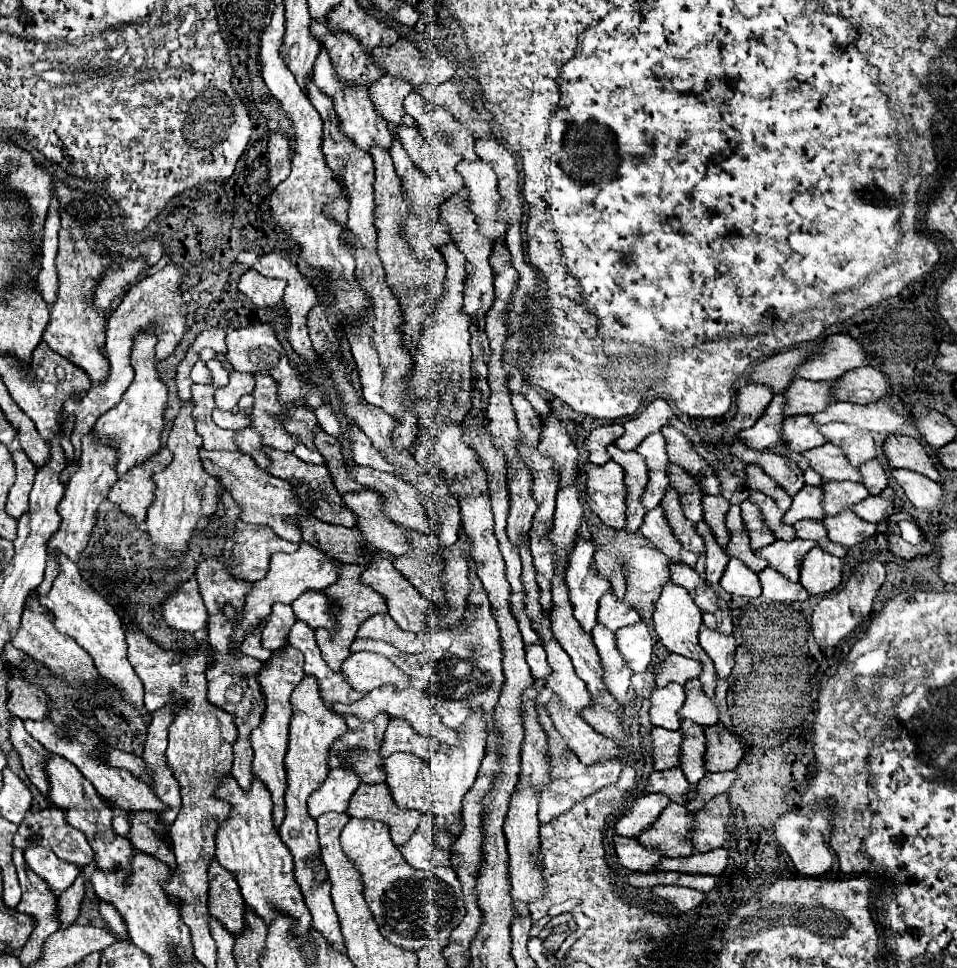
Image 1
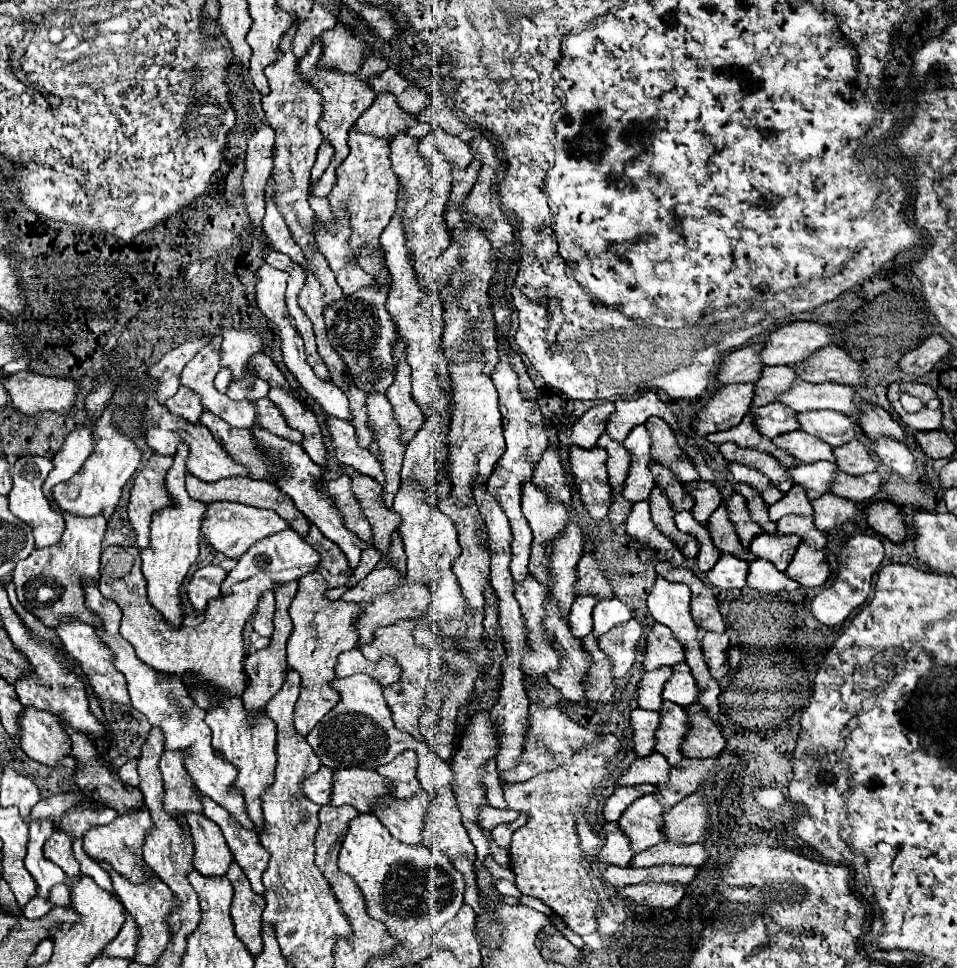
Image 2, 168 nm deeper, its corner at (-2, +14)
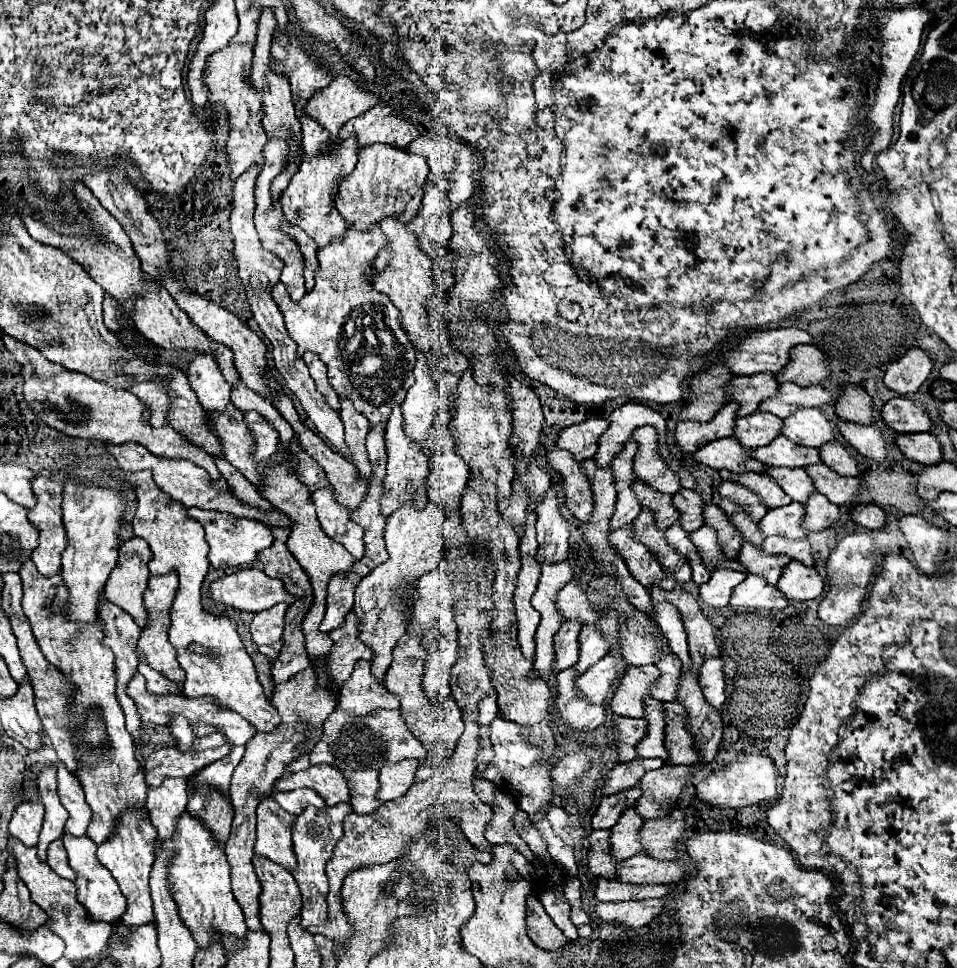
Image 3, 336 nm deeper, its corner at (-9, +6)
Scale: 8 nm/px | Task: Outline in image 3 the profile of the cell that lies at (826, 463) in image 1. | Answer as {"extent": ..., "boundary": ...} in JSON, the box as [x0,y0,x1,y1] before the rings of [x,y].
{"extent":[753,436,821,468],"boundary":[[[777,436],[777,440],[771,442],[771,446],[753,450],[753,456],[767,466],[787,466],[787,468],[805,468],[821,462],[817,448],[795,444],[785,436]]]}

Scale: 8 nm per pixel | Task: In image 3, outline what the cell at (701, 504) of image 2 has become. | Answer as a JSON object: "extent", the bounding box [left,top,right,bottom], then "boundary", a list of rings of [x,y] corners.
{"extent":[673,490,705,532],"boundary":[[[679,490],[673,496],[673,500],[675,500],[675,508],[679,508],[679,512],[683,512],[681,524],[683,524],[683,528],[687,528],[687,532],[695,532],[705,524],[705,518],[703,518],[705,500],[703,500],[701,492]]]}

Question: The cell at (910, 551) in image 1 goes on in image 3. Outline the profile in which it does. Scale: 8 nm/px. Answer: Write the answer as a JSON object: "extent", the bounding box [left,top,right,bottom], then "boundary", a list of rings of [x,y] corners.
{"extent":[853,504,885,530],"boundary":[[[867,504],[867,506],[857,506],[853,512],[853,520],[859,522],[861,526],[869,528],[869,530],[881,530],[885,526],[885,512],[883,508],[875,506],[875,504]]]}

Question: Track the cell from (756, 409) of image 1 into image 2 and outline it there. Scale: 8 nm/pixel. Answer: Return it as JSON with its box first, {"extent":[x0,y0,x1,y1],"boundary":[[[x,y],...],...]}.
{"extent":[692,384,754,436],"boundary":[[[728,384],[722,386],[710,400],[700,408],[694,418],[692,432],[708,436],[718,430],[728,430],[748,414],[754,396],[754,384]]]}

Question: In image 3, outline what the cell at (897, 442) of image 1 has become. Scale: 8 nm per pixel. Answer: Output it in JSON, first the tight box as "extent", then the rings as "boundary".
{"extent":[837,384,873,424],"boundary":[[[847,384],[837,400],[837,416],[855,424],[873,424],[873,400],[857,384]]]}

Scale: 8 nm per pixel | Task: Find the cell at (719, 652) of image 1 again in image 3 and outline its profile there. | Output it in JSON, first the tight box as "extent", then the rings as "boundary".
{"extent":[699,658,725,708],"boundary":[[[709,658],[701,670],[699,670],[699,680],[703,684],[703,692],[707,696],[707,702],[711,706],[721,708],[725,702],[725,672],[723,672],[723,658]]]}

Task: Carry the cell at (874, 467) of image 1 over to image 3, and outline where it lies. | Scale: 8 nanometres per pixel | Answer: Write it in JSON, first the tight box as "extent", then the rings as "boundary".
{"extent":[821,440,861,476],"boundary":[[[837,440],[831,444],[825,444],[821,448],[821,454],[823,454],[823,464],[827,464],[835,472],[839,472],[841,476],[859,476],[861,474],[857,460],[847,452],[845,444],[841,444]]]}

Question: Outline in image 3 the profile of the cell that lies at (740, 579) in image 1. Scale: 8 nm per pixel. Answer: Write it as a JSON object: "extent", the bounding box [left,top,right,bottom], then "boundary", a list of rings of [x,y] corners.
{"extent":[701,568,745,606],"boundary":[[[717,568],[711,574],[711,580],[701,586],[701,600],[711,604],[711,606],[727,606],[729,598],[733,594],[733,588],[745,580],[743,572],[727,570],[727,568]]]}

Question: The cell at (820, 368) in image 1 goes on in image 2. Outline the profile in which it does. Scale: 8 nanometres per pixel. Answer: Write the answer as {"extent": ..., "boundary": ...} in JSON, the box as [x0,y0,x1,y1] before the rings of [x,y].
{"extent":[760,322,832,366],"boundary":[[[816,322],[780,324],[764,342],[764,356],[760,356],[760,360],[764,360],[766,366],[800,362],[818,348],[832,344],[828,330],[828,326]]]}

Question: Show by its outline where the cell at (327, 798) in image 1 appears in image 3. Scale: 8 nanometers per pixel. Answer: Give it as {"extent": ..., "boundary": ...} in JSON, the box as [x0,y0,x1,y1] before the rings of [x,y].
{"extent":[273,788,327,814],"boundary":[[[299,788],[299,790],[291,790],[291,792],[273,792],[273,796],[279,802],[279,806],[283,810],[287,810],[289,814],[299,814],[307,806],[315,806],[315,808],[327,806],[325,800],[311,788]]]}

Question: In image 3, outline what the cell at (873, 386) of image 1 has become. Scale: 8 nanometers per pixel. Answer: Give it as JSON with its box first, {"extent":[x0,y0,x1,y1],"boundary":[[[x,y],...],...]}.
{"extent":[777,346,831,386],"boundary":[[[799,346],[791,354],[791,364],[777,374],[777,380],[793,382],[797,386],[815,386],[831,380],[831,368],[827,356],[815,346]]]}

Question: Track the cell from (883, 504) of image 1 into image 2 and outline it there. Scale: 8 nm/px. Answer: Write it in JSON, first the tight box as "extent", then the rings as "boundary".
{"extent":[832,472,882,502],"boundary":[[[840,472],[840,476],[836,476],[836,484],[832,484],[832,494],[848,498],[852,502],[870,502],[874,494],[880,490],[880,486],[882,480],[878,472],[864,476],[850,476]]]}

